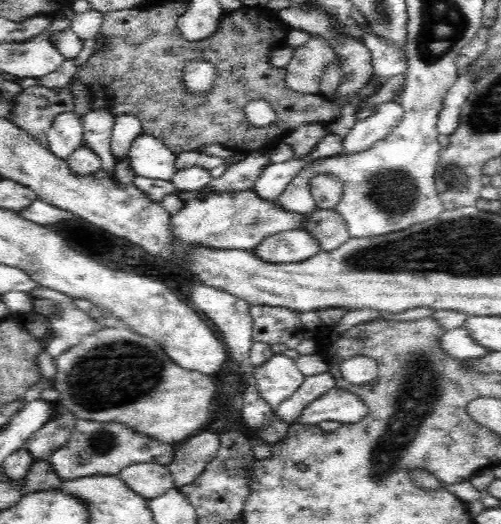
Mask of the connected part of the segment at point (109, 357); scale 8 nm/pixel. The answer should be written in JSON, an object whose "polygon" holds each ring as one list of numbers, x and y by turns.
{"polygon":[[122,325,104,327,87,335,80,343,55,357,57,372,53,387,59,391,58,404,76,415,77,420,120,421,156,441,176,446,210,426,210,405,216,393,212,377,191,372,174,363,153,339]]}

